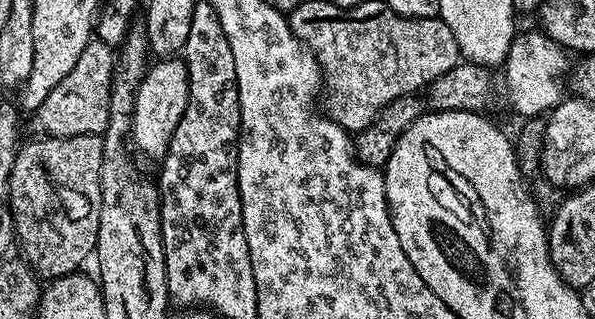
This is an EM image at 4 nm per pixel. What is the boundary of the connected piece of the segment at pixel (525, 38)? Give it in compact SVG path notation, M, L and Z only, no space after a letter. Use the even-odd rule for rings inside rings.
M534 29L528 33L522 31L517 34L503 63L502 72L504 72L504 85L508 97L522 117L530 118L547 114L562 102L566 95L565 77L570 71L568 57L567 50L561 48L541 30Z

